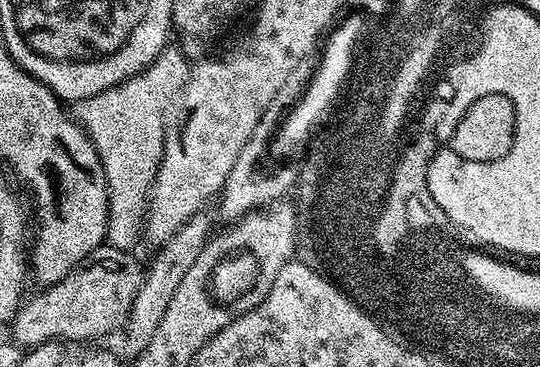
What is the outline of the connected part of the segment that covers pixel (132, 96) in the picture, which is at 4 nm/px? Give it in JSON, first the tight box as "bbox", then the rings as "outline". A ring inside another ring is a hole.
{"bbox":[72,47,191,250],"outline":[[[167,47],[144,71],[127,81],[113,85],[100,95],[73,102],[72,113],[79,125],[92,139],[100,155],[106,176],[106,190],[110,200],[110,214],[106,241],[117,249],[133,250],[138,237],[144,233],[146,203],[154,186],[156,171],[164,151],[166,138],[166,108],[186,85],[191,62],[178,47]],[[174,48],[174,49],[173,49]]]}

